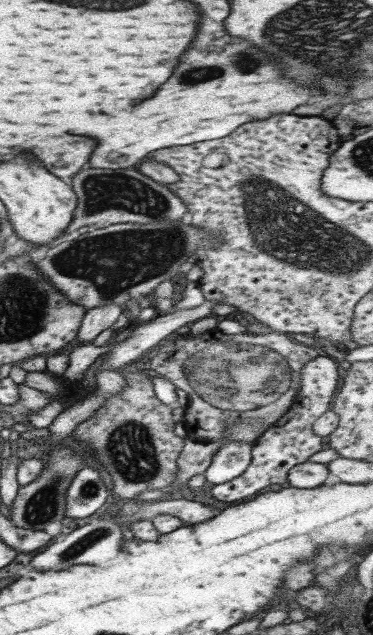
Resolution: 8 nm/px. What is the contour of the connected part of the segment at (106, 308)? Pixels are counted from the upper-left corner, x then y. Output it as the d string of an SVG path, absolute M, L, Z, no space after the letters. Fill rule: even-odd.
M98 305L95 309L89 309L83 315L81 325L77 330L75 339L77 341L87 341L91 343L103 329L111 327L122 313L119 305Z

